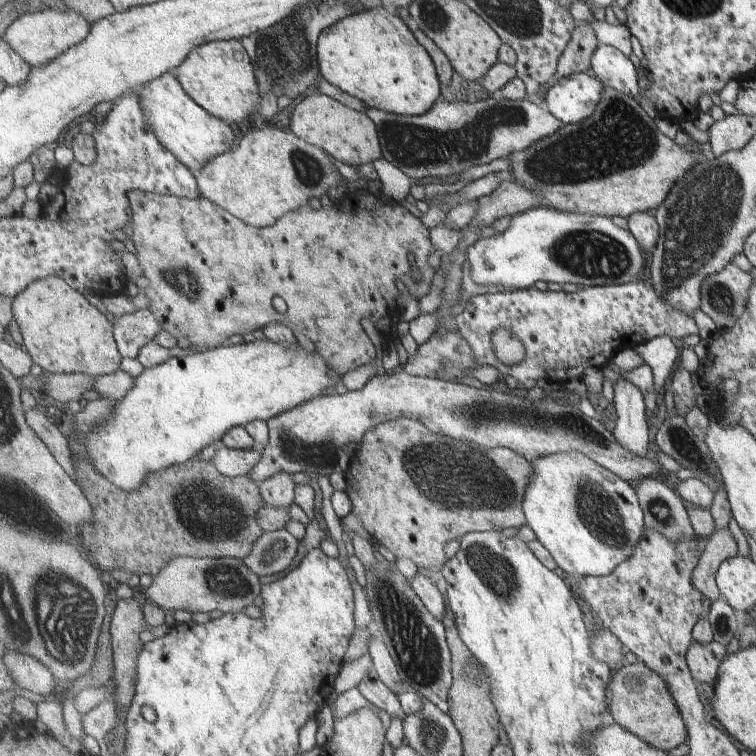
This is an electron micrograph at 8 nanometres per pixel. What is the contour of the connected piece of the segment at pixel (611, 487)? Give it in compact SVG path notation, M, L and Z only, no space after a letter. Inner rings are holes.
M582 452L555 453L531 462L536 472L526 488L522 506L527 526L551 551L562 573L579 578L606 577L635 554L647 530L635 484L619 478Z

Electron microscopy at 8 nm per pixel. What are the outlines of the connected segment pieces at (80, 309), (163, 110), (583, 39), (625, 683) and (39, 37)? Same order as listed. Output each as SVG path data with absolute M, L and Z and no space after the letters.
M51 276L33 281L14 298L12 317L22 332L23 346L45 371L100 377L120 369L122 354L113 324L64 278Z
M164 74L161 78L152 80L136 90L142 98L144 113L154 133L183 164L194 170L195 175L199 174L208 162L223 153L228 153L235 146L233 125L212 115L210 111L195 102L175 76Z
M577 22L573 36L562 54L556 75L544 85L542 93L544 100L549 88L557 81L573 73L587 72L589 68L592 68L592 58L599 46L600 43L593 26L588 22Z
M632 662L616 671L610 681L609 694L614 720L623 728L639 735L645 742L666 751L687 742L688 728L668 682L645 663Z
M45 7L37 12L29 12L20 16L9 28L5 29L6 39L11 46L33 67L46 65L54 61L60 54L72 46L85 40L92 31L91 21L80 11Z

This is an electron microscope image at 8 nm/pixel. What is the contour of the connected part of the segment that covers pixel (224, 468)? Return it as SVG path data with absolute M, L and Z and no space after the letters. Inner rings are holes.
M221 445L211 459L221 474L231 478L248 475L259 463L262 457L257 445L250 449L236 449Z

